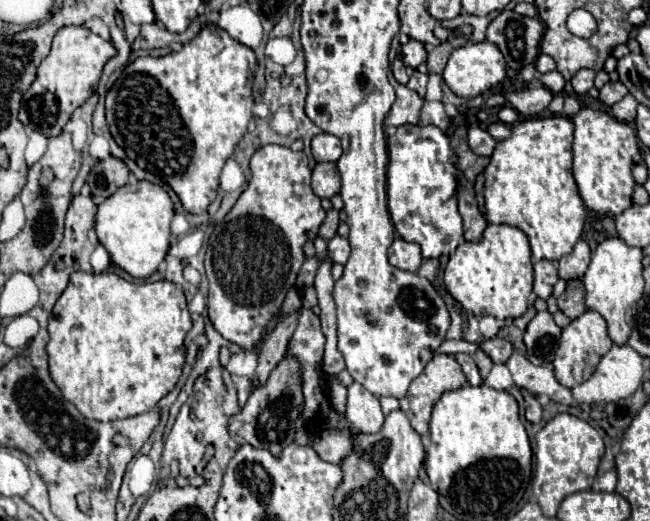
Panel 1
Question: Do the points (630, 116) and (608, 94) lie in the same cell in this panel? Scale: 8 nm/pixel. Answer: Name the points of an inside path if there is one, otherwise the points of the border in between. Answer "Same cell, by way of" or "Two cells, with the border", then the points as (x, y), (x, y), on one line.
Two cells, with the border (609, 109), (629, 93)

